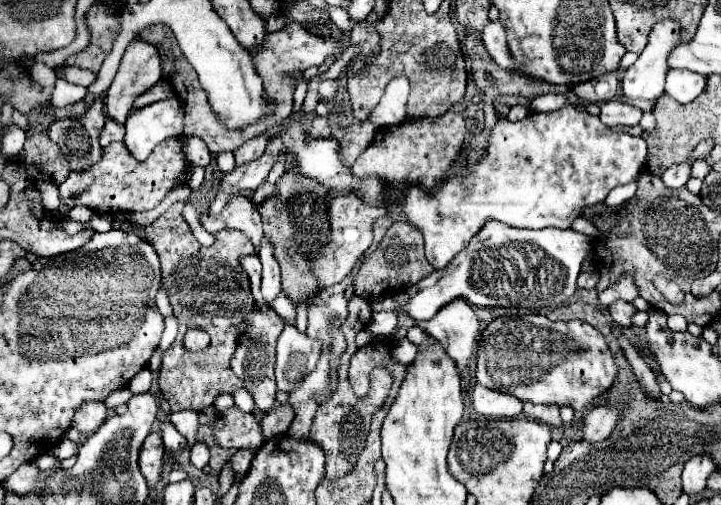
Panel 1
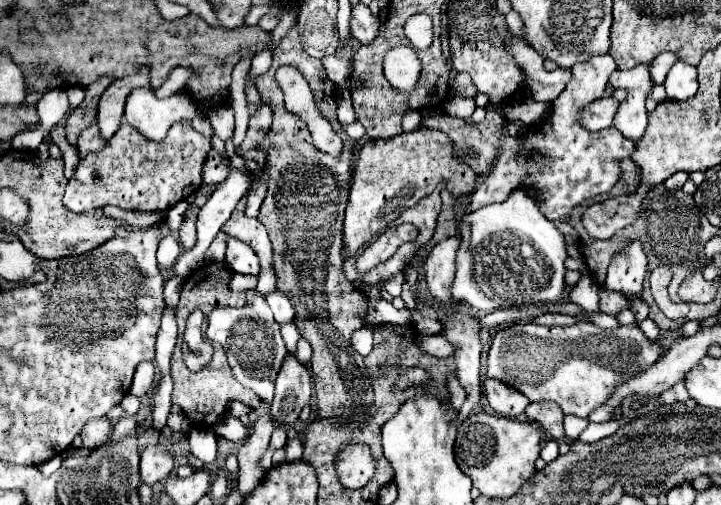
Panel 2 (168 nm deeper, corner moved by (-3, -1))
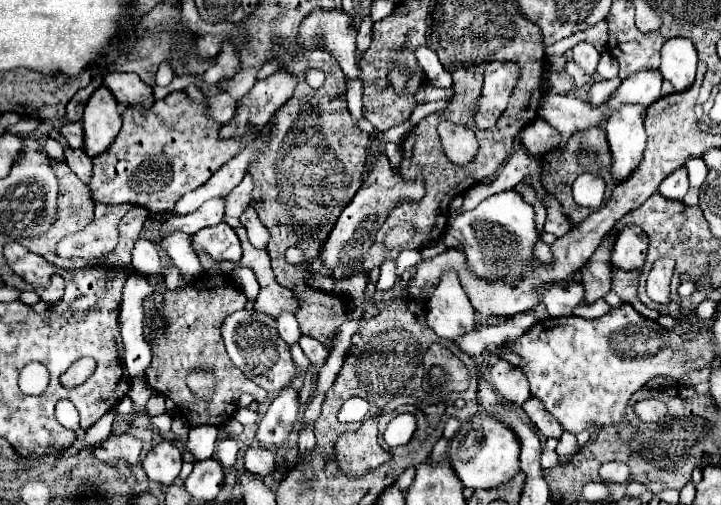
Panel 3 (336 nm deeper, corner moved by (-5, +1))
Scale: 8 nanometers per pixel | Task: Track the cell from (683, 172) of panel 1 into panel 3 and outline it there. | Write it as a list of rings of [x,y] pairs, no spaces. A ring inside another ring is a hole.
[[[682,166],[680,170],[674,170],[662,184],[658,190],[664,198],[668,200],[682,200],[688,192],[688,174],[686,168]]]

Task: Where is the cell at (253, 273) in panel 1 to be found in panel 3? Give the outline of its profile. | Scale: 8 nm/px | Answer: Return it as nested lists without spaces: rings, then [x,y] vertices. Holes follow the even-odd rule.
[[[226,222],[198,230],[194,236],[190,236],[190,244],[196,254],[206,252],[214,260],[240,260],[242,256],[240,240],[236,232],[226,226]]]

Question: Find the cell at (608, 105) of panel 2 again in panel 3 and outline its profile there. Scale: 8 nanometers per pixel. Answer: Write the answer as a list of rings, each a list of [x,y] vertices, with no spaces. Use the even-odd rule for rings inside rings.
[[[544,96],[542,106],[538,110],[538,116],[560,130],[564,134],[564,140],[560,142],[559,151],[564,152],[566,140],[576,132],[576,130],[586,130],[592,126],[600,126],[602,118],[606,114],[606,106],[592,108],[586,100],[576,98],[576,96]]]

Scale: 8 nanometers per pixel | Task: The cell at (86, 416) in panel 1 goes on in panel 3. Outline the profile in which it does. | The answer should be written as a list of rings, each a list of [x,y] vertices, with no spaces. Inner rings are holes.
[[[120,434],[120,436],[110,436],[102,442],[102,446],[98,446],[94,450],[94,458],[102,460],[102,462],[112,462],[114,458],[124,458],[130,464],[140,462],[140,450],[142,444],[138,438],[128,436],[128,434]]]

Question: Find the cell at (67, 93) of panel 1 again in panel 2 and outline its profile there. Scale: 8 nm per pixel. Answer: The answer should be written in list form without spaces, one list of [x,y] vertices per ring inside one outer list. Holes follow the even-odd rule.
[[[54,88],[50,92],[46,92],[40,102],[36,104],[36,114],[38,114],[38,126],[44,134],[48,134],[58,122],[62,122],[66,118],[70,110],[70,102],[68,102],[68,94],[64,88]]]

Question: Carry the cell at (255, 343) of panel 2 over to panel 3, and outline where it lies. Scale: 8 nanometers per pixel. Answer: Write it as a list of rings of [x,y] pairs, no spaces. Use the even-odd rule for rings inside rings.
[[[238,310],[224,320],[222,338],[226,352],[230,360],[236,364],[236,368],[240,368],[246,378],[262,386],[266,392],[278,392],[292,384],[296,366],[290,358],[290,346],[282,342],[276,330],[276,322],[270,316],[258,314],[254,310]]]

